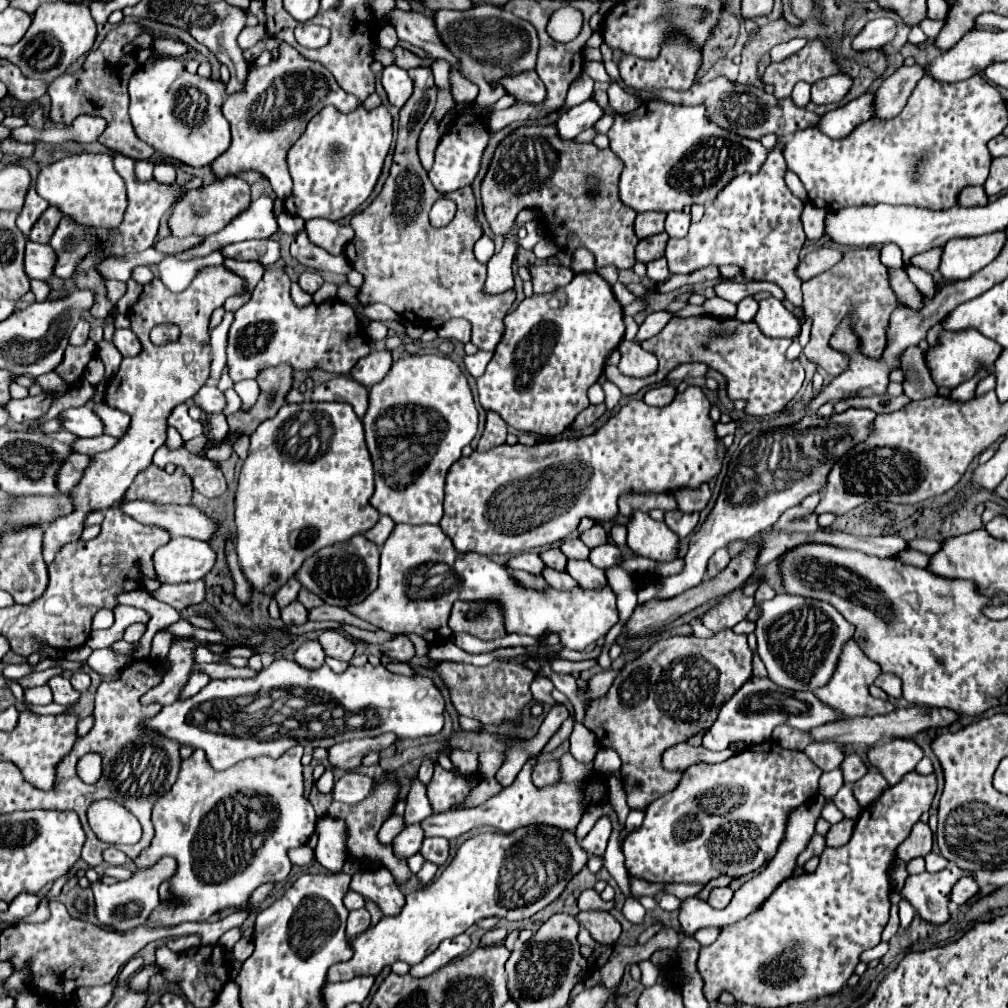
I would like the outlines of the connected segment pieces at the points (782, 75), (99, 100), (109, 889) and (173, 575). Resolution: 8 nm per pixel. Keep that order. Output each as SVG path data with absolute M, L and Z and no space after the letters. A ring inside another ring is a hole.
M808 40L808 44L784 58L778 64L770 64L762 76L762 84L774 86L774 96L784 100L792 94L796 82L804 80L814 84L816 80L826 78L828 74L838 74L840 64L834 60L832 50L828 48L828 40Z
M132 22L118 24L116 28L112 28L106 34L106 38L98 46L98 50L92 50L86 56L80 70L58 76L54 82L48 84L48 94L50 94L48 118L54 124L70 126L80 114L100 116L106 120L106 130L100 134L98 142L110 150L126 154L132 160L146 160L154 154L154 150L134 134L134 128L128 120L128 82L130 82L130 76L136 70L140 70L140 64L134 58L128 58L130 62L122 64L122 54L124 54L124 46L132 44L140 34L144 34L142 24L132 24ZM114 50L118 50L118 56L110 56Z
M164 858L156 866L152 866L148 870L134 872L134 876L130 880L116 882L112 886L106 886L102 882L92 883L94 912L96 912L98 924L106 926L106 928L110 928L114 932L120 932L120 934L142 926L146 922L146 918L150 916L150 912L158 904L158 886L160 886L160 882L168 880L168 876L172 876L174 870L176 870L176 862L172 858Z
M172 538L154 552L154 572L160 584L200 580L214 566L216 554L196 538Z

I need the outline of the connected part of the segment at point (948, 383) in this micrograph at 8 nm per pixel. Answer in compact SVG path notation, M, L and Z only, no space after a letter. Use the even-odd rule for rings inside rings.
M966 328L966 330L960 330L960 332L942 330L938 334L938 344L936 346L930 346L924 352L924 360L926 360L926 368L930 370L930 376L932 376L934 384L938 388L946 386L946 388L952 390L958 384L974 378L980 368L990 370L994 366L994 362L1000 358L1000 354L1002 354L1000 344L996 344L990 338L986 338L976 328Z

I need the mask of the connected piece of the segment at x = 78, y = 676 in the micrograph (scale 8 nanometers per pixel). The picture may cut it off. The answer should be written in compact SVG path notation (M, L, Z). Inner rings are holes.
M74 672L70 676L70 682L72 682L74 690L78 690L78 692L86 692L90 688L90 676L86 672Z

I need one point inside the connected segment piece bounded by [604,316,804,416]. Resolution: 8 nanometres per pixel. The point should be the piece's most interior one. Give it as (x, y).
(755, 367)

